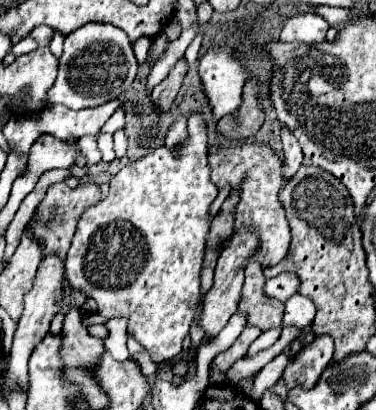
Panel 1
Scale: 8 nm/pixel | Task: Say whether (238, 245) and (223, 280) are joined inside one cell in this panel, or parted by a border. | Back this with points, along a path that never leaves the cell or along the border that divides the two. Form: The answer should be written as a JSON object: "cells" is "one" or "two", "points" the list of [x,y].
{"cells":"one","points":[[231,261]]}

